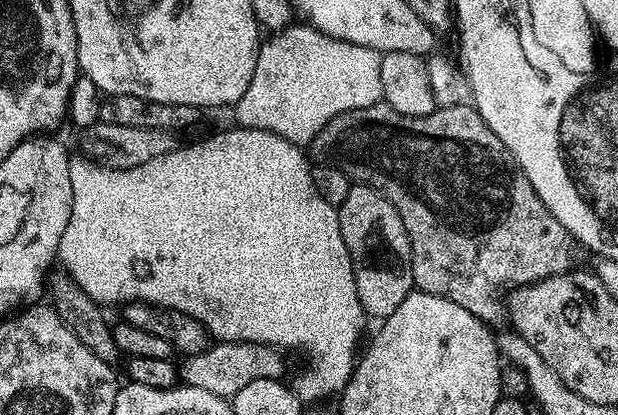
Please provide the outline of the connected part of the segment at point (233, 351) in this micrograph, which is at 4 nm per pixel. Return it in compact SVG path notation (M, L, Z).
M224 341L211 344L202 353L186 357L180 365L180 377L192 387L200 387L200 391L212 391L212 395L233 399L243 387L248 387L252 379L261 377L281 378L282 357L272 345L260 345L256 341Z

